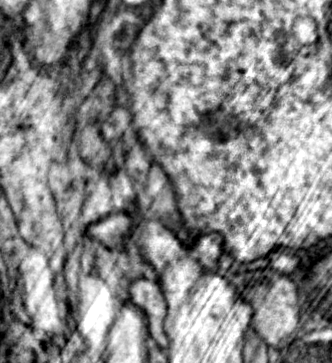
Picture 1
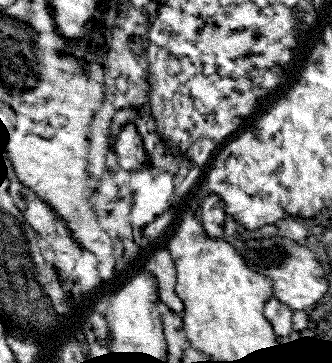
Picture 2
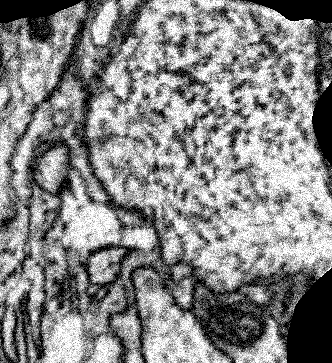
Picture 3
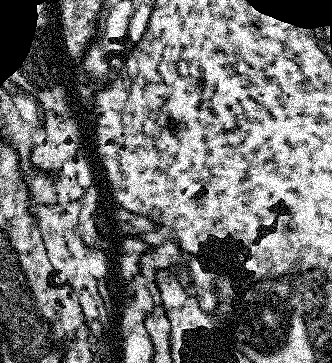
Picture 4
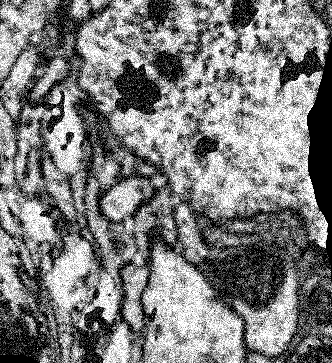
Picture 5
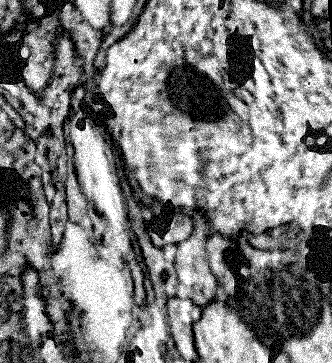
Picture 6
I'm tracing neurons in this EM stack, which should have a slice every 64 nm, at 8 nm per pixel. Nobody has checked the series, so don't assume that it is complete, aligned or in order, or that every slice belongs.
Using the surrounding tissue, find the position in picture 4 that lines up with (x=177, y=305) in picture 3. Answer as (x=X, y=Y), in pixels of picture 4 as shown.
(x=197, y=302)

